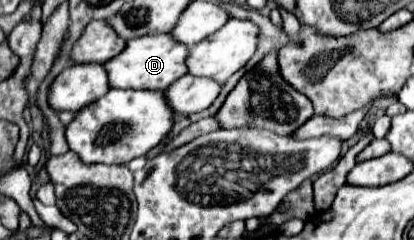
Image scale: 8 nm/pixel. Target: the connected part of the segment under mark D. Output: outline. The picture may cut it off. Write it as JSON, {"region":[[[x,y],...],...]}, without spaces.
{"region":[[[157,35],[157,37],[137,37],[135,41],[127,41],[125,49],[113,57],[111,61],[103,63],[109,87],[113,89],[149,89],[149,91],[163,91],[167,85],[171,85],[175,79],[187,73],[185,57],[189,49],[183,43],[173,41],[169,35]]]}

